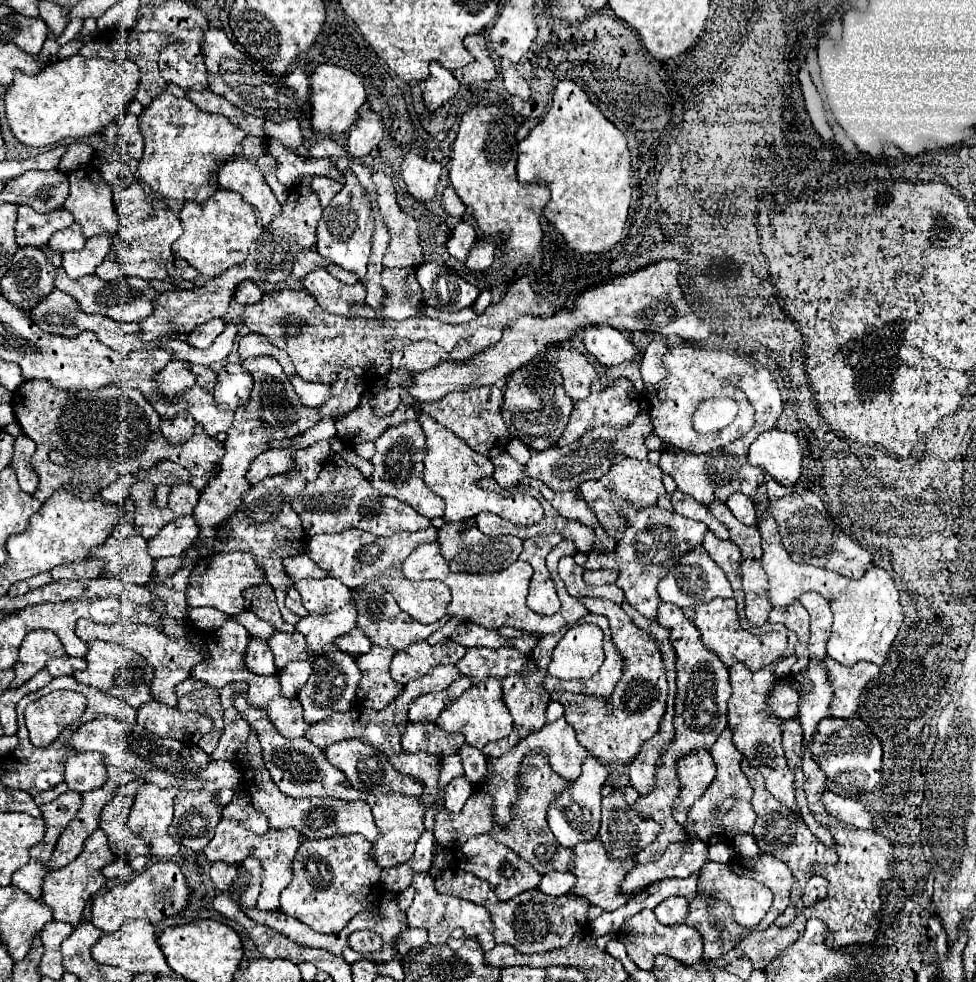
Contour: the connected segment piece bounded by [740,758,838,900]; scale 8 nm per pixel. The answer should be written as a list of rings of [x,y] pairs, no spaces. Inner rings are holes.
[[[742,758],[742,772],[746,774],[750,786],[754,788],[754,796],[752,796],[752,806],[758,814],[758,820],[756,820],[756,826],[754,826],[754,838],[760,846],[760,852],[764,854],[770,854],[774,856],[776,860],[784,862],[790,870],[792,870],[792,876],[794,876],[794,888],[792,888],[792,900],[794,900],[794,894],[798,894],[802,890],[802,886],[808,882],[808,878],[812,878],[812,864],[834,864],[838,862],[838,856],[832,848],[826,848],[822,842],[816,840],[816,836],[806,828],[806,824],[802,822],[800,816],[794,816],[794,812],[790,812],[786,806],[782,806],[778,800],[772,798],[772,794],[766,790],[764,786],[764,778],[762,774],[752,768],[748,764],[746,758]]]

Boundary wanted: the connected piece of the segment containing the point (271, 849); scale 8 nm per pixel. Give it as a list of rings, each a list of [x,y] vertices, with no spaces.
[[[222,820],[214,832],[216,832],[214,838],[204,848],[204,854],[208,856],[208,860],[210,862],[220,860],[220,862],[232,864],[232,862],[242,862],[248,856],[258,858],[264,866],[264,880],[262,880],[262,888],[260,888],[256,906],[262,910],[276,910],[280,892],[292,880],[292,862],[302,844],[302,834],[296,828],[284,828],[284,830],[268,830],[266,834],[258,836],[252,830],[248,830],[244,824],[238,824],[238,820]]]

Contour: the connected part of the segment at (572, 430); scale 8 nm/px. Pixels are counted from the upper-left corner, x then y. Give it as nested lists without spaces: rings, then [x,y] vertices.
[[[626,378],[616,380],[614,384],[610,384],[600,394],[590,394],[586,400],[574,402],[570,424],[566,426],[566,432],[560,436],[558,446],[566,446],[566,444],[578,440],[590,428],[598,428],[598,426],[604,426],[604,424],[608,424],[608,426],[626,426],[626,424],[632,424],[636,414],[638,414],[638,406],[640,406],[640,396],[638,396],[638,392],[634,392],[634,386],[630,386]]]

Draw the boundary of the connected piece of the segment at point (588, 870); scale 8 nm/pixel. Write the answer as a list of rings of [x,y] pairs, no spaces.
[[[592,838],[592,840],[586,840],[582,844],[578,844],[574,848],[576,852],[576,858],[574,858],[574,868],[572,872],[576,874],[578,882],[576,886],[570,890],[570,894],[578,894],[578,896],[584,896],[586,900],[590,900],[590,904],[596,904],[600,908],[604,908],[606,912],[612,912],[620,906],[626,904],[626,900],[630,900],[636,892],[622,892],[620,886],[622,886],[622,880],[626,878],[626,874],[634,868],[634,860],[632,858],[626,858],[626,860],[612,860],[610,854],[608,854],[608,848],[604,846],[604,842],[600,838]]]

